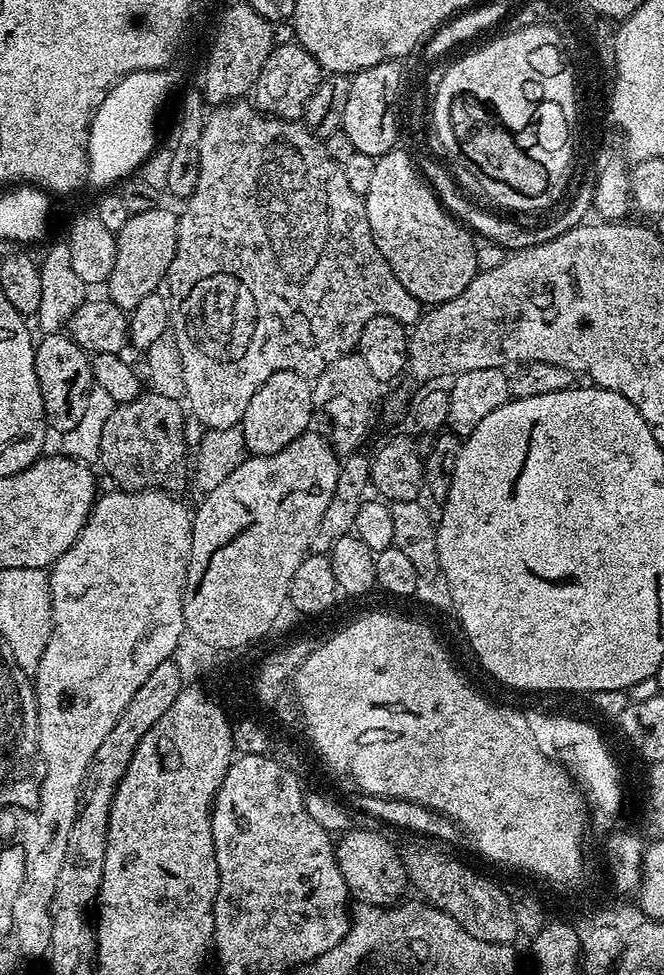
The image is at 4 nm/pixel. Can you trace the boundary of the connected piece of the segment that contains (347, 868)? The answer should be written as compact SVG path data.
M353 827L335 841L336 864L342 870L349 893L365 904L391 905L401 899L400 891L409 887L410 881L404 869L404 857L380 832L368 828Z

